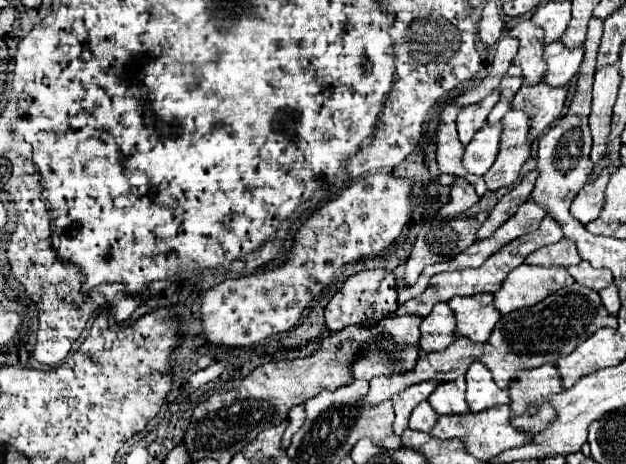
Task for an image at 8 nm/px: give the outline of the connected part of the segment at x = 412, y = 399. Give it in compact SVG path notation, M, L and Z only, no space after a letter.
M423 381L423 383L417 383L413 387L407 387L405 391L391 397L393 409L395 409L395 423L393 423L393 433L395 435L401 435L407 429L407 421L409 421L411 411L421 401L425 401L437 385L439 385L437 381Z

